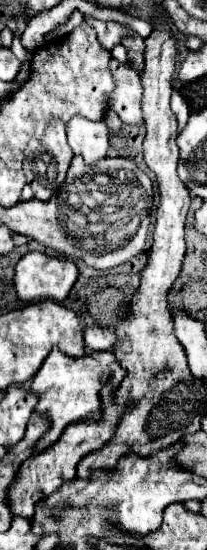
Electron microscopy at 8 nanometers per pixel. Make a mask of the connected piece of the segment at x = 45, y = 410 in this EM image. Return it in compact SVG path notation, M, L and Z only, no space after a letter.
M55 347L55 351L51 351L47 355L47 359L43 361L39 373L31 379L31 385L29 385L29 389L39 397L35 413L37 415L47 415L49 421L51 421L47 433L35 445L35 453L43 453L47 447L51 447L70 423L88 420L96 421L101 418L100 391L101 387L109 381L109 377L113 377L117 385L125 377L125 371L121 369L121 365L113 357L113 353L101 351L101 353L83 355L83 357L77 359L77 357L63 355Z

